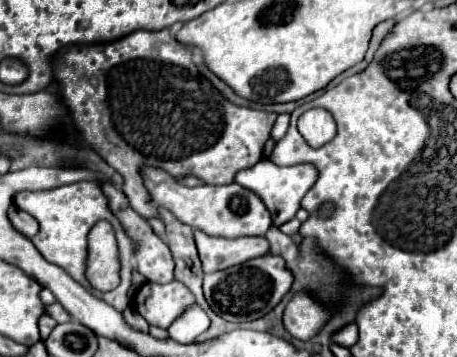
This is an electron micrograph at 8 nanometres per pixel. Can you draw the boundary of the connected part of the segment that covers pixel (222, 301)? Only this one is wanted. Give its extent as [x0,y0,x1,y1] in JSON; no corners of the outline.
[203,257,291,321]

